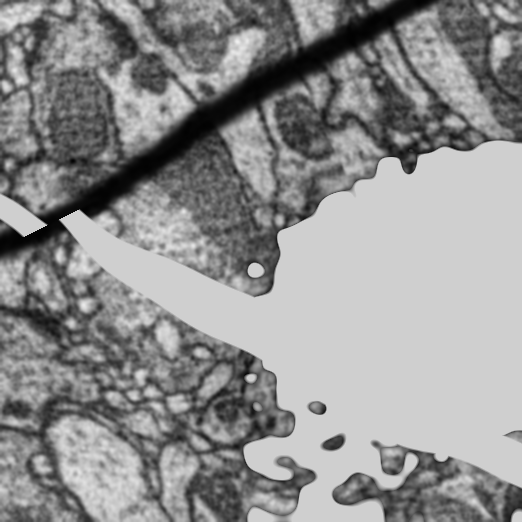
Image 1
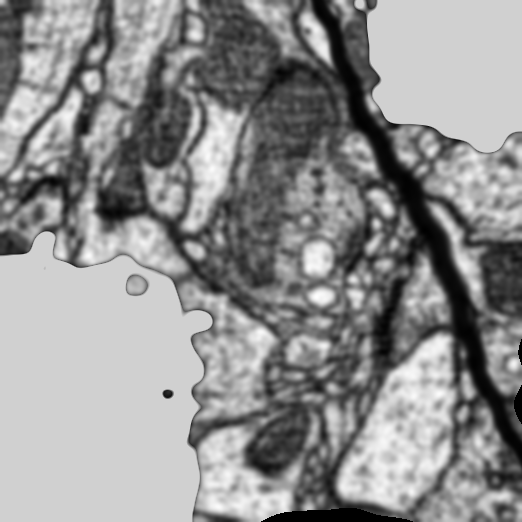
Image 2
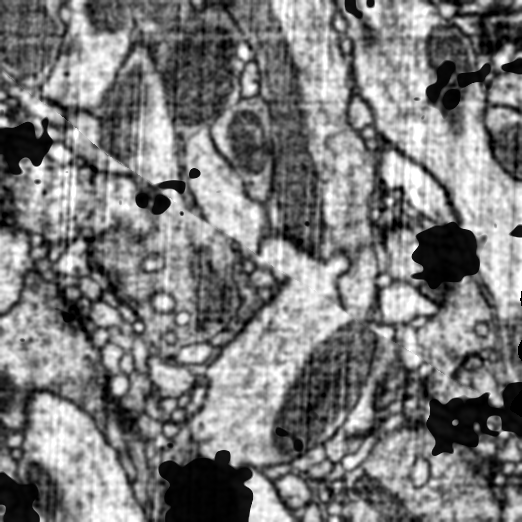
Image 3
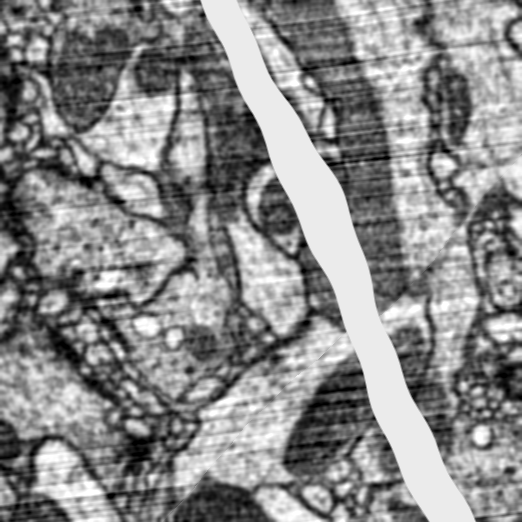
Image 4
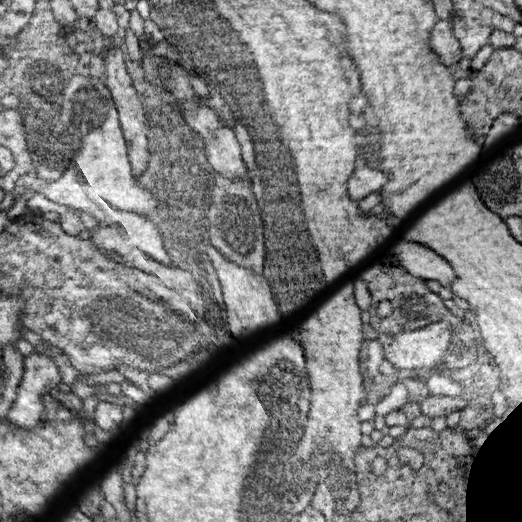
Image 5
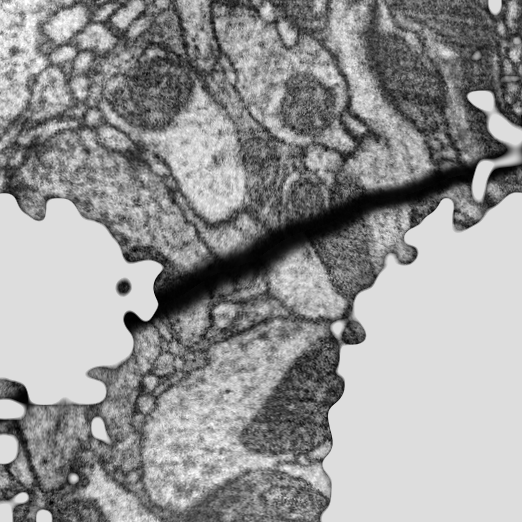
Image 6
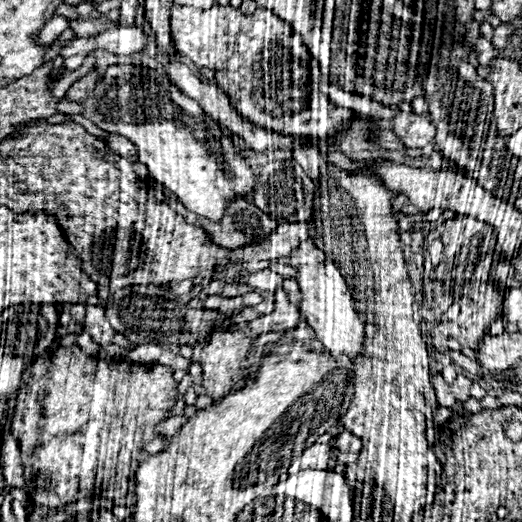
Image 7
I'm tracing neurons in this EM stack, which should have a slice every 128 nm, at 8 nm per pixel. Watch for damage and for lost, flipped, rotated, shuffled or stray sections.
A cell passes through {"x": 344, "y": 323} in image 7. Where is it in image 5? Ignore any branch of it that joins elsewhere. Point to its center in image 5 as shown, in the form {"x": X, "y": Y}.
{"x": 252, "y": 313}

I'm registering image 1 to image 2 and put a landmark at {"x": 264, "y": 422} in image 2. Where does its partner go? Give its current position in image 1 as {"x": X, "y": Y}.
{"x": 247, "y": 490}

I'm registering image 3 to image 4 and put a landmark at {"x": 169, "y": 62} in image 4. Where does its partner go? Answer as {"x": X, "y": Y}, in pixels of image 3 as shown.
{"x": 121, "y": 6}

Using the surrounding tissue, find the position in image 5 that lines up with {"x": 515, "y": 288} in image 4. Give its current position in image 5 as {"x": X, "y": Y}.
{"x": 394, "y": 304}

